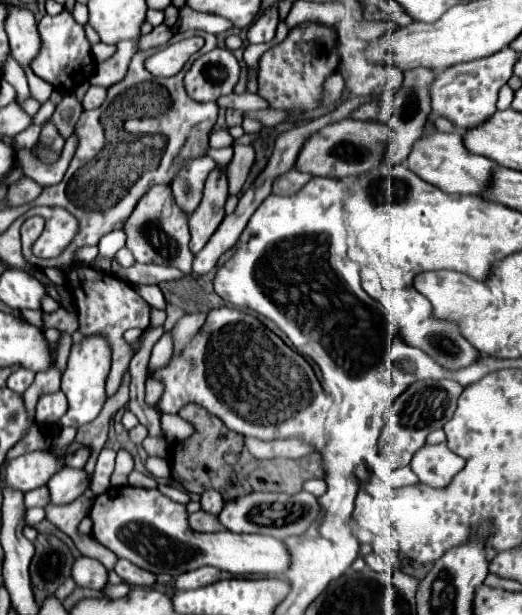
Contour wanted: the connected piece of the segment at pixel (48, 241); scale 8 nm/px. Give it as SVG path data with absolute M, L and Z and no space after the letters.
M46 208L44 212L30 212L30 216L34 214L46 220L46 228L32 246L32 252L40 258L58 258L76 238L80 230L78 220L63 208Z

